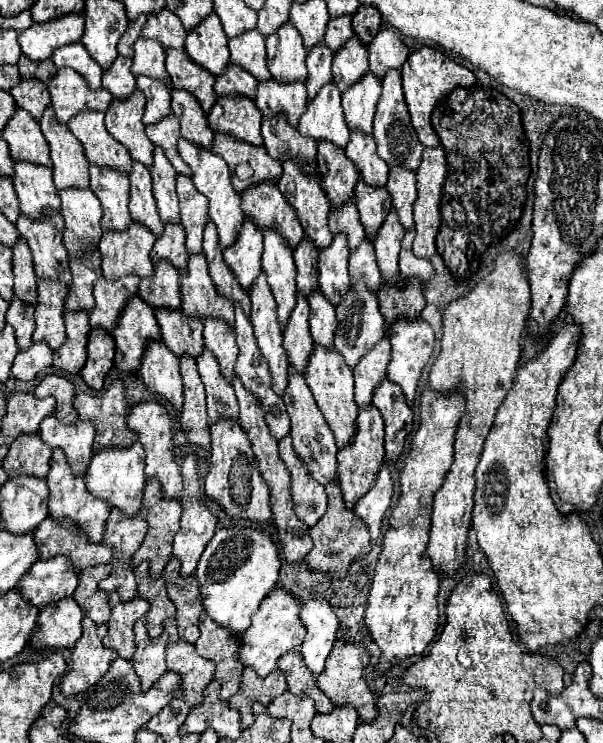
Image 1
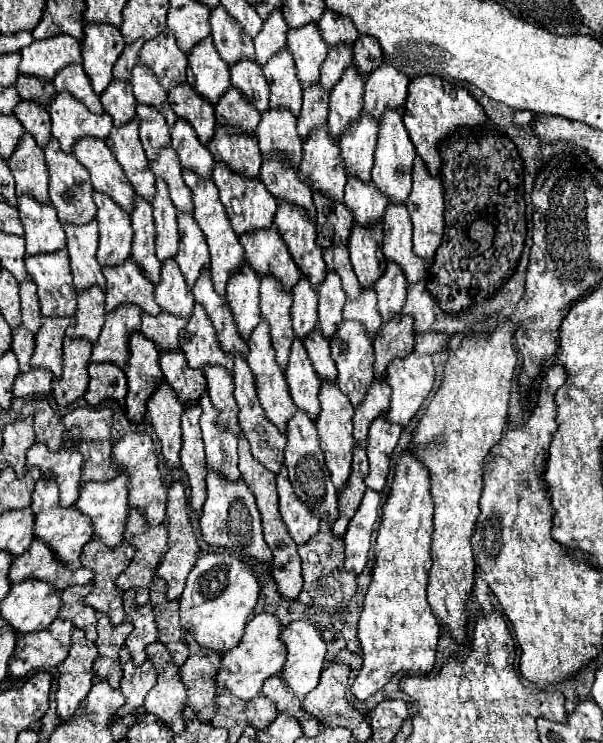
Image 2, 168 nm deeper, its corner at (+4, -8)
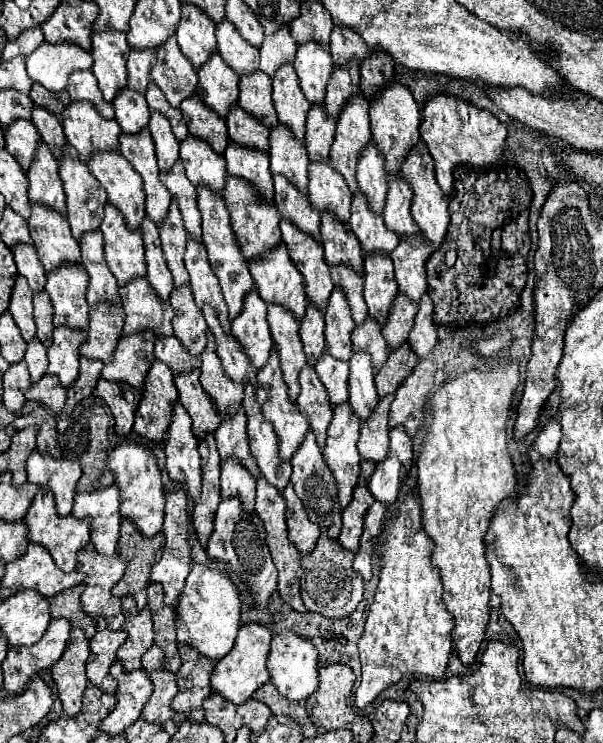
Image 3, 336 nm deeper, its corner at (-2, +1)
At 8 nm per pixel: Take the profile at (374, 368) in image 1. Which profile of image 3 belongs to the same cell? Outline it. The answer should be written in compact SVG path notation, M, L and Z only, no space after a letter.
M386 395L378 401L370 419L362 423L358 451L362 459L370 459L380 463L388 455L388 419L390 419L390 403L394 395Z

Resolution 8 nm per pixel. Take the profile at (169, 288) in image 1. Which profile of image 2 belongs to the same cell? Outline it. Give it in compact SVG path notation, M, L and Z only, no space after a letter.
M142 312L142 328L140 332L154 340L158 348L174 350L178 348L178 334L184 328L186 320L182 316L172 316L168 312L160 312L160 316L144 316Z

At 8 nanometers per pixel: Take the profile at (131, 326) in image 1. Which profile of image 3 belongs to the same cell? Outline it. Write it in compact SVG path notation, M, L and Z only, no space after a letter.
M156 359L148 371L144 387L146 389L136 411L134 431L162 445L166 441L166 431L170 427L172 405L178 401L174 375L162 361Z

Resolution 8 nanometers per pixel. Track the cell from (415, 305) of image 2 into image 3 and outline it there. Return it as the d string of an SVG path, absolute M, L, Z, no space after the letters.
M428 295L422 297L418 303L418 313L416 313L416 323L410 333L410 347L414 347L414 353L424 359L432 353L432 349L438 343L438 327L434 325L432 319L432 301Z

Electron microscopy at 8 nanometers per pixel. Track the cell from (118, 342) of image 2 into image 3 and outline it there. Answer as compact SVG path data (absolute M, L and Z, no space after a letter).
M146 331L142 335L122 337L114 351L114 357L102 369L102 379L120 381L142 391L146 371L154 361L154 335Z

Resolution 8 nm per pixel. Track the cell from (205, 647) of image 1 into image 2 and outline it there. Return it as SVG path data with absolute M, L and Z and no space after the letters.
M186 632L186 644L190 648L188 660L180 666L180 678L188 692L188 706L196 708L196 716L202 722L210 722L216 714L216 672L220 670L220 652L200 648L192 632Z

